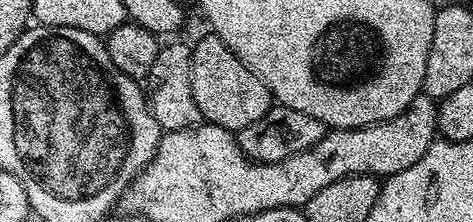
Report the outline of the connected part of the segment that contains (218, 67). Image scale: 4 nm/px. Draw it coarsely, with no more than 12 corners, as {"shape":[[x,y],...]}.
{"shape":[[215,33],[191,48],[207,124],[239,131],[274,98]]}

